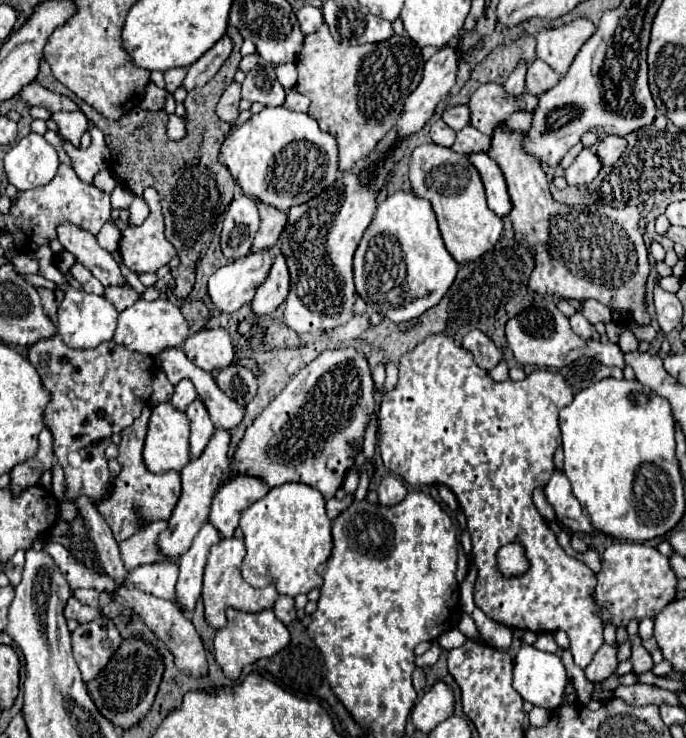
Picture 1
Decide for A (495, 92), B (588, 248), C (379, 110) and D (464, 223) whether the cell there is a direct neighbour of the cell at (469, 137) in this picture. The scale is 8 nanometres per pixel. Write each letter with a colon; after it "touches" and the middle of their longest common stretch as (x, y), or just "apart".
A: touches (479, 130)
B: touches (490, 144)
C: apart
D: touches (458, 152)

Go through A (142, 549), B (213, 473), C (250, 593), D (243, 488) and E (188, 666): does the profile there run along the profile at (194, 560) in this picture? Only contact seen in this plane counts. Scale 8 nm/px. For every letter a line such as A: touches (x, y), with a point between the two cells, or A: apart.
A: apart
B: touches (192, 541)
C: touches (205, 566)
D: touches (215, 528)
E: touches (182, 609)

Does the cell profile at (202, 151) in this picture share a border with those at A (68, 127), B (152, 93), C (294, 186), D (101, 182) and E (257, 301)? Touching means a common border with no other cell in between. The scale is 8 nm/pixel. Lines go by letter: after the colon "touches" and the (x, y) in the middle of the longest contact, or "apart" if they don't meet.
A: touches (84, 114)
B: touches (149, 110)
C: touches (220, 162)
D: touches (114, 174)
E: apart

